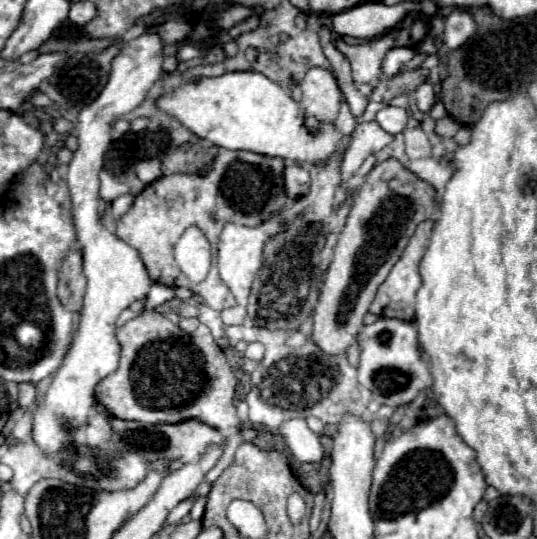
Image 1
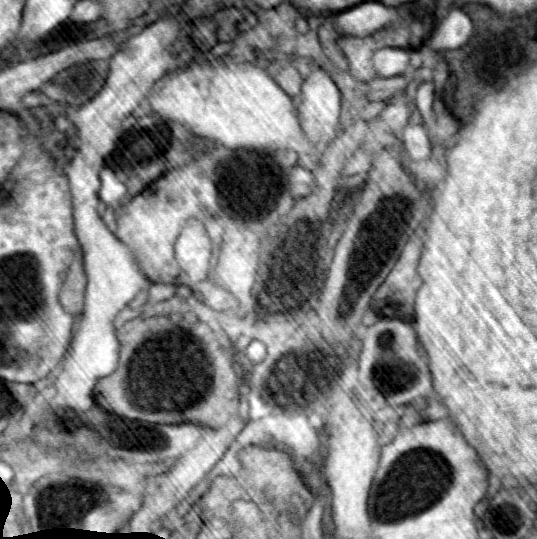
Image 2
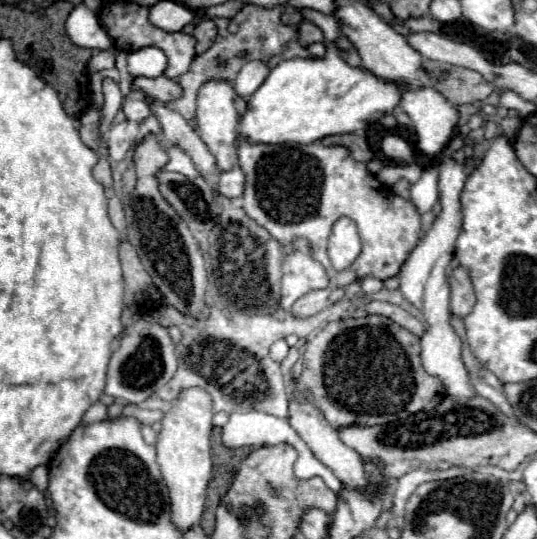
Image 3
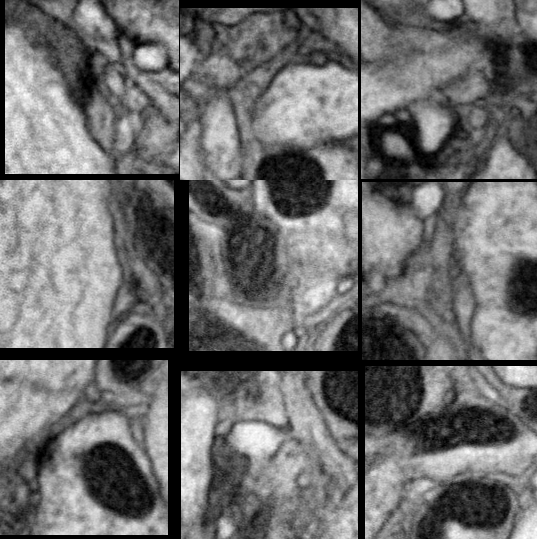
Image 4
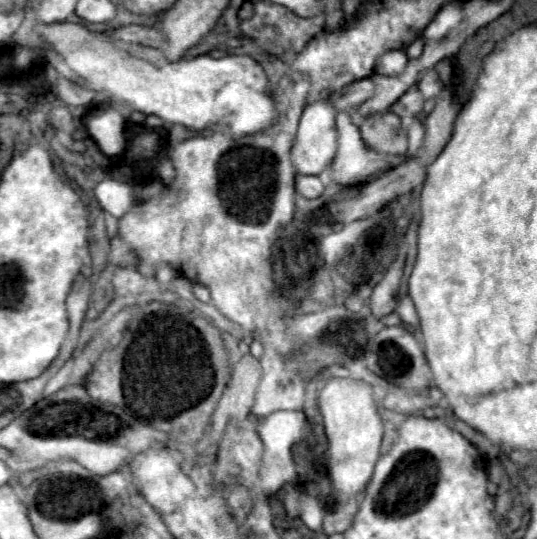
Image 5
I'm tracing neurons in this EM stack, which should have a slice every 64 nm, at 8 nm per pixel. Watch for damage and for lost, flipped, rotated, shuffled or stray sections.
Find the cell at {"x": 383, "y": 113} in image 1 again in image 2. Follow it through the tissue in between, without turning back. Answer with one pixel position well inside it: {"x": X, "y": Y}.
{"x": 396, "y": 116}

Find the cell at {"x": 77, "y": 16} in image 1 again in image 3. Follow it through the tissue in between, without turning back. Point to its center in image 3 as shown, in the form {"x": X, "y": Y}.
{"x": 446, "y": 9}

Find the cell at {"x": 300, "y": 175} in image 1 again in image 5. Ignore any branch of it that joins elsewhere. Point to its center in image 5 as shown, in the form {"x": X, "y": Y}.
{"x": 309, "y": 187}

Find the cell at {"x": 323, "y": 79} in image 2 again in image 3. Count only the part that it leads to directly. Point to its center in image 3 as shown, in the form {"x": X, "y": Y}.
{"x": 216, "y": 118}

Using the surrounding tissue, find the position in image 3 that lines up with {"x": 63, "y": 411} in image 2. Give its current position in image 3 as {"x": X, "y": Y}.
{"x": 473, "y": 411}

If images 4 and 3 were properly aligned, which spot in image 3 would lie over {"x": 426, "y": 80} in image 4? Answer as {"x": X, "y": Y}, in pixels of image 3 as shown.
{"x": 424, "y": 81}

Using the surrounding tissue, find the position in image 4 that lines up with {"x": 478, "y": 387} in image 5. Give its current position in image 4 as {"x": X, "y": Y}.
{"x": 47, "y": 382}

